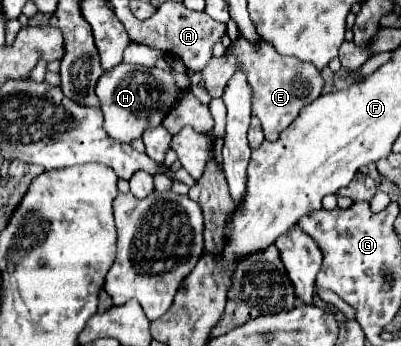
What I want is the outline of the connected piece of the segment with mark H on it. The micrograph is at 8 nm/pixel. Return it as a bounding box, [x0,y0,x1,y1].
[96,62,188,142]

